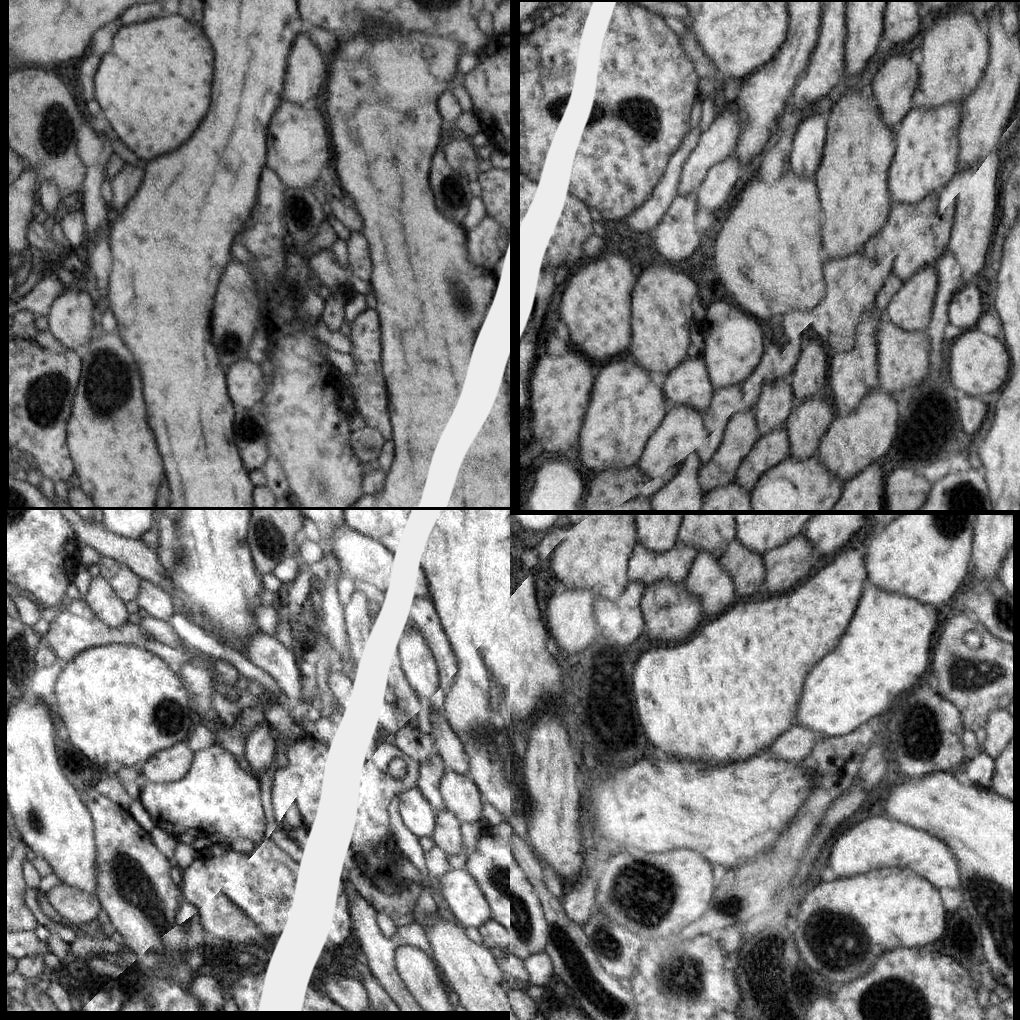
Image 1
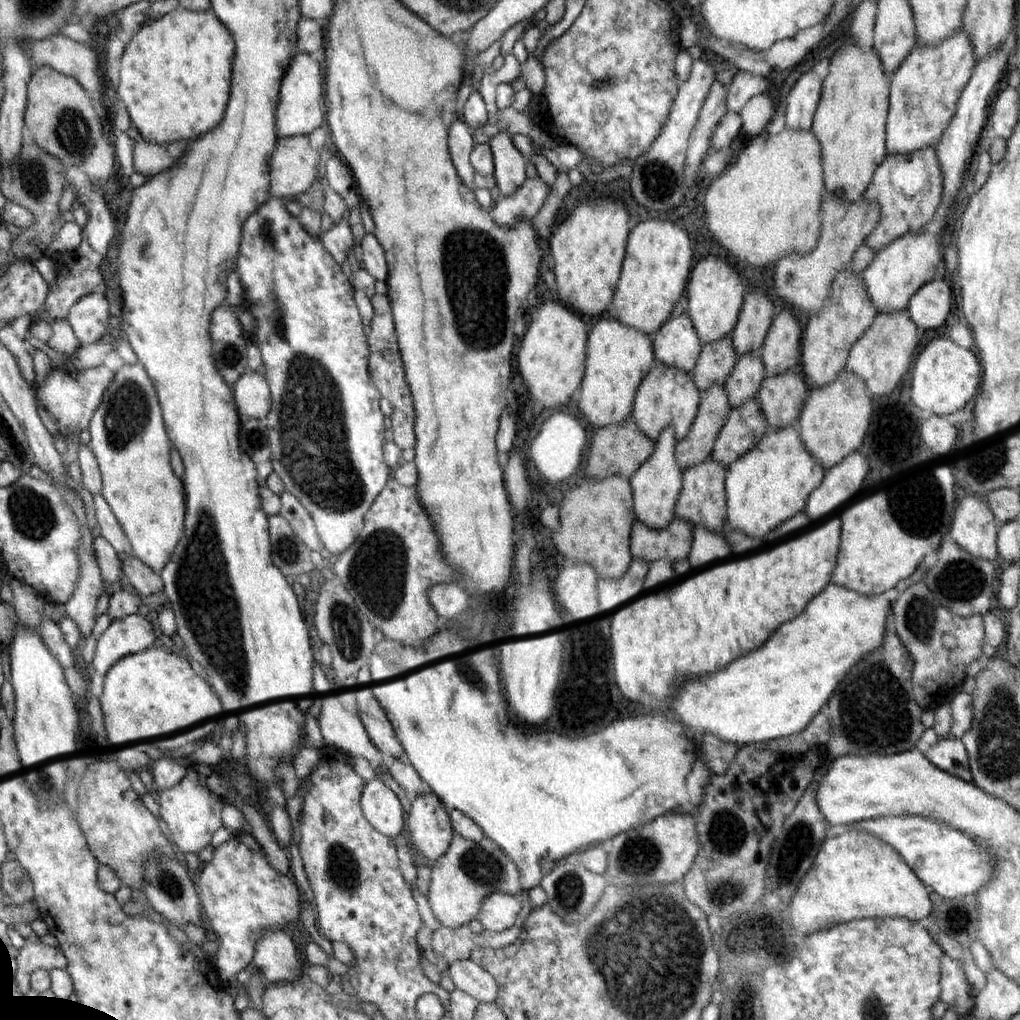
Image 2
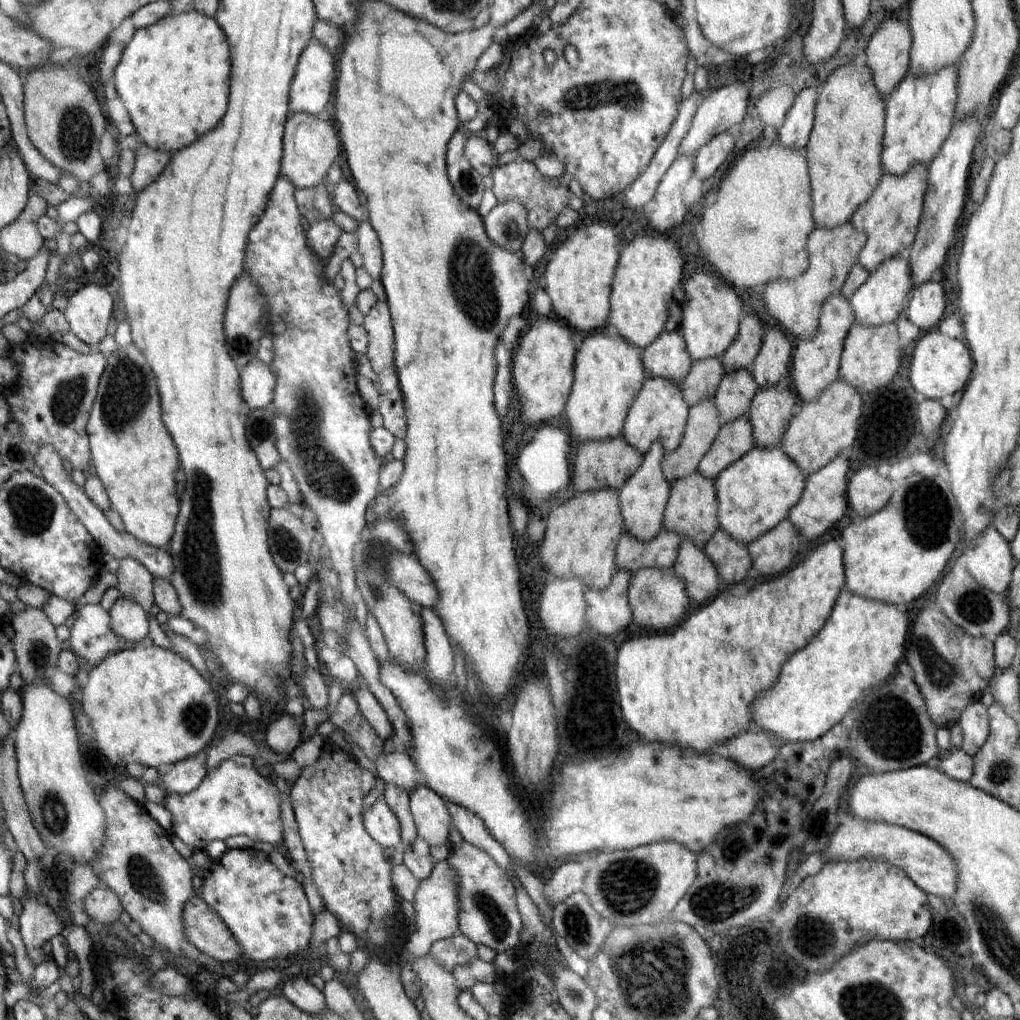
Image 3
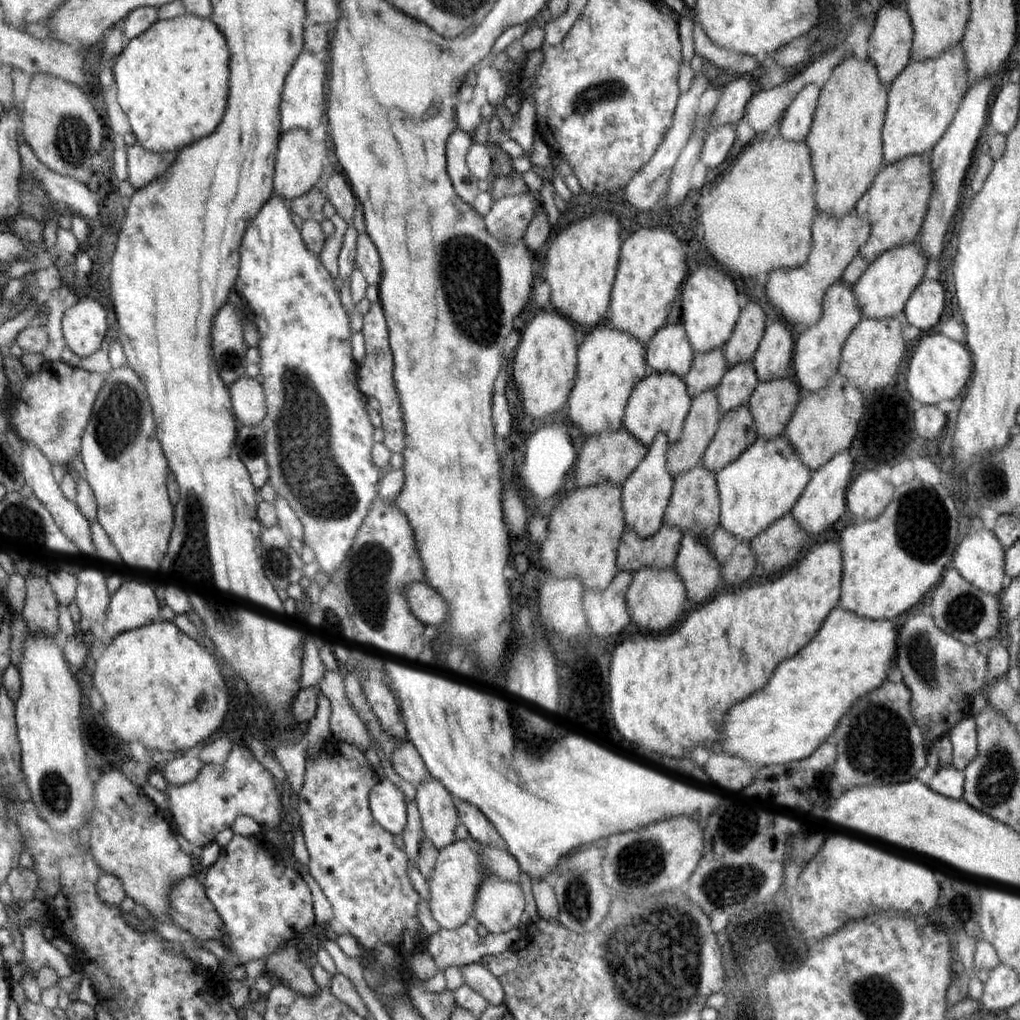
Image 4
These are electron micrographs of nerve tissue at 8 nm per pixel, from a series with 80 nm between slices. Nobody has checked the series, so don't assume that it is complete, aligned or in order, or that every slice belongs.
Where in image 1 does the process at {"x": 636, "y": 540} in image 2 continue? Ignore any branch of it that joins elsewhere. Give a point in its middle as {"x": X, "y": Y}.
{"x": 647, "y": 568}

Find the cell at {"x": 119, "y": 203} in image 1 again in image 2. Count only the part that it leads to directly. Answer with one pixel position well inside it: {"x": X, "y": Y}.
{"x": 149, "y": 159}

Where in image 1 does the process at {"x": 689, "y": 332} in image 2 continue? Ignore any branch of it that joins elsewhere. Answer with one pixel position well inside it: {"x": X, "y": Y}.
{"x": 690, "y": 384}

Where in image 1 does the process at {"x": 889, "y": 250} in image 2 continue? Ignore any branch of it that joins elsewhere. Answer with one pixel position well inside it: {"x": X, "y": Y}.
{"x": 912, "y": 309}

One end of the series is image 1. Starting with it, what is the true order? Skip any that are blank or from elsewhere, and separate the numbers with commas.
1, 3, 4, 2

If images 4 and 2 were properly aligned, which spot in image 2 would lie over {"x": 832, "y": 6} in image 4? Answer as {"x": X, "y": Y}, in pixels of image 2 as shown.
{"x": 834, "y": 6}

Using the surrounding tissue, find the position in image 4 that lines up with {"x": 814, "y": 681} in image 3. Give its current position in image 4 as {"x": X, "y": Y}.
{"x": 808, "y": 698}

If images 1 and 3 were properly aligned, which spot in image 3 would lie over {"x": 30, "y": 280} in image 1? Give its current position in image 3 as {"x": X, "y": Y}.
{"x": 50, "y": 280}

